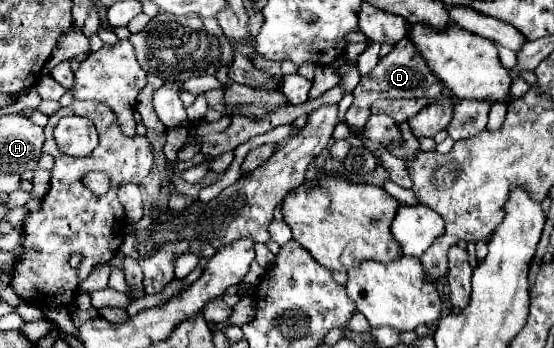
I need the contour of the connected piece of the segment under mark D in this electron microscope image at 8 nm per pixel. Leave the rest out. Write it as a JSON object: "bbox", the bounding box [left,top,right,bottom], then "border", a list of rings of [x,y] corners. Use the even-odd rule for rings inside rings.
{"bbox":[346,38,444,130],"border":[[[402,38],[394,46],[394,50],[390,54],[386,54],[376,64],[376,68],[370,74],[360,78],[360,84],[352,92],[354,94],[354,102],[348,108],[348,112],[346,112],[346,124],[352,130],[362,128],[362,124],[366,124],[366,120],[372,114],[370,112],[372,106],[368,106],[368,104],[372,104],[374,100],[382,100],[382,98],[388,98],[388,100],[394,100],[394,98],[428,98],[428,100],[434,100],[434,98],[438,98],[442,94],[442,90],[444,90],[444,86],[430,72],[430,68],[426,66],[422,54],[418,52],[418,48],[408,38]],[[360,86],[362,86],[362,90],[360,90]]]}

